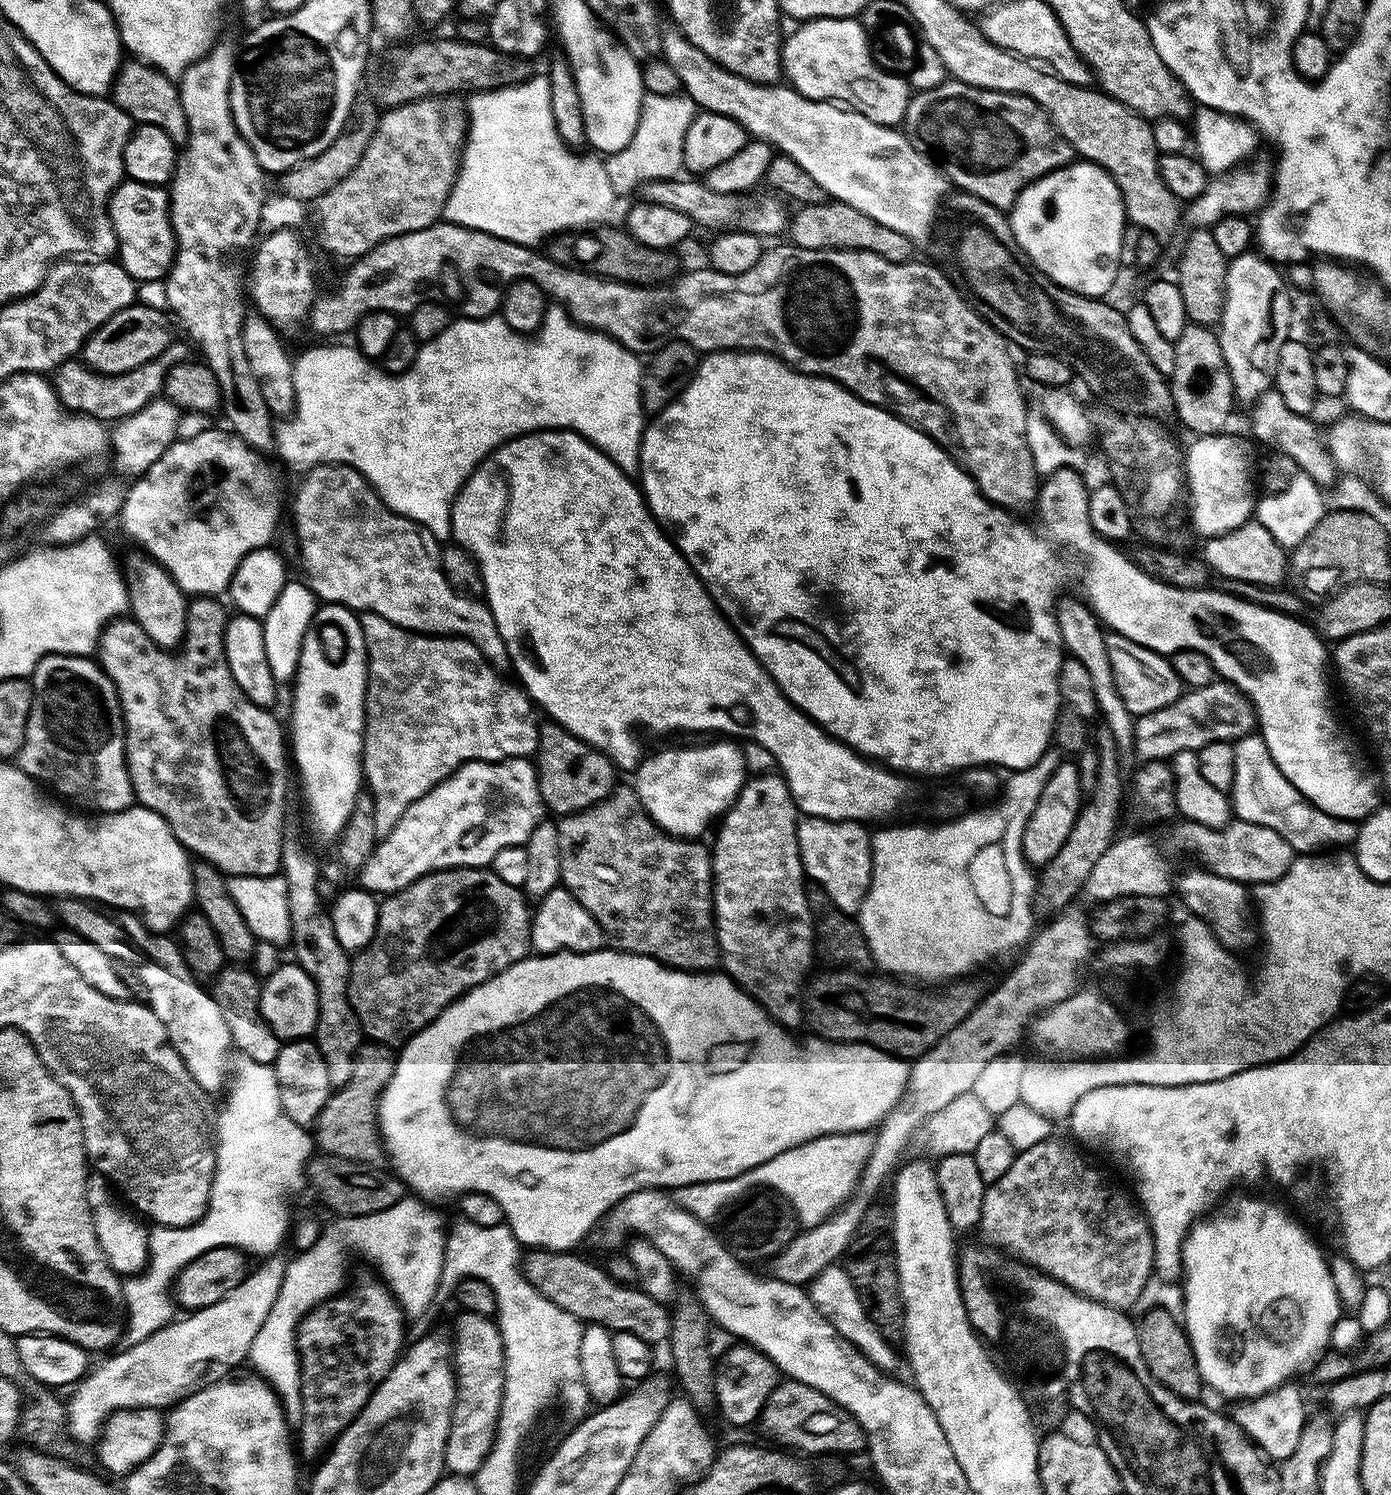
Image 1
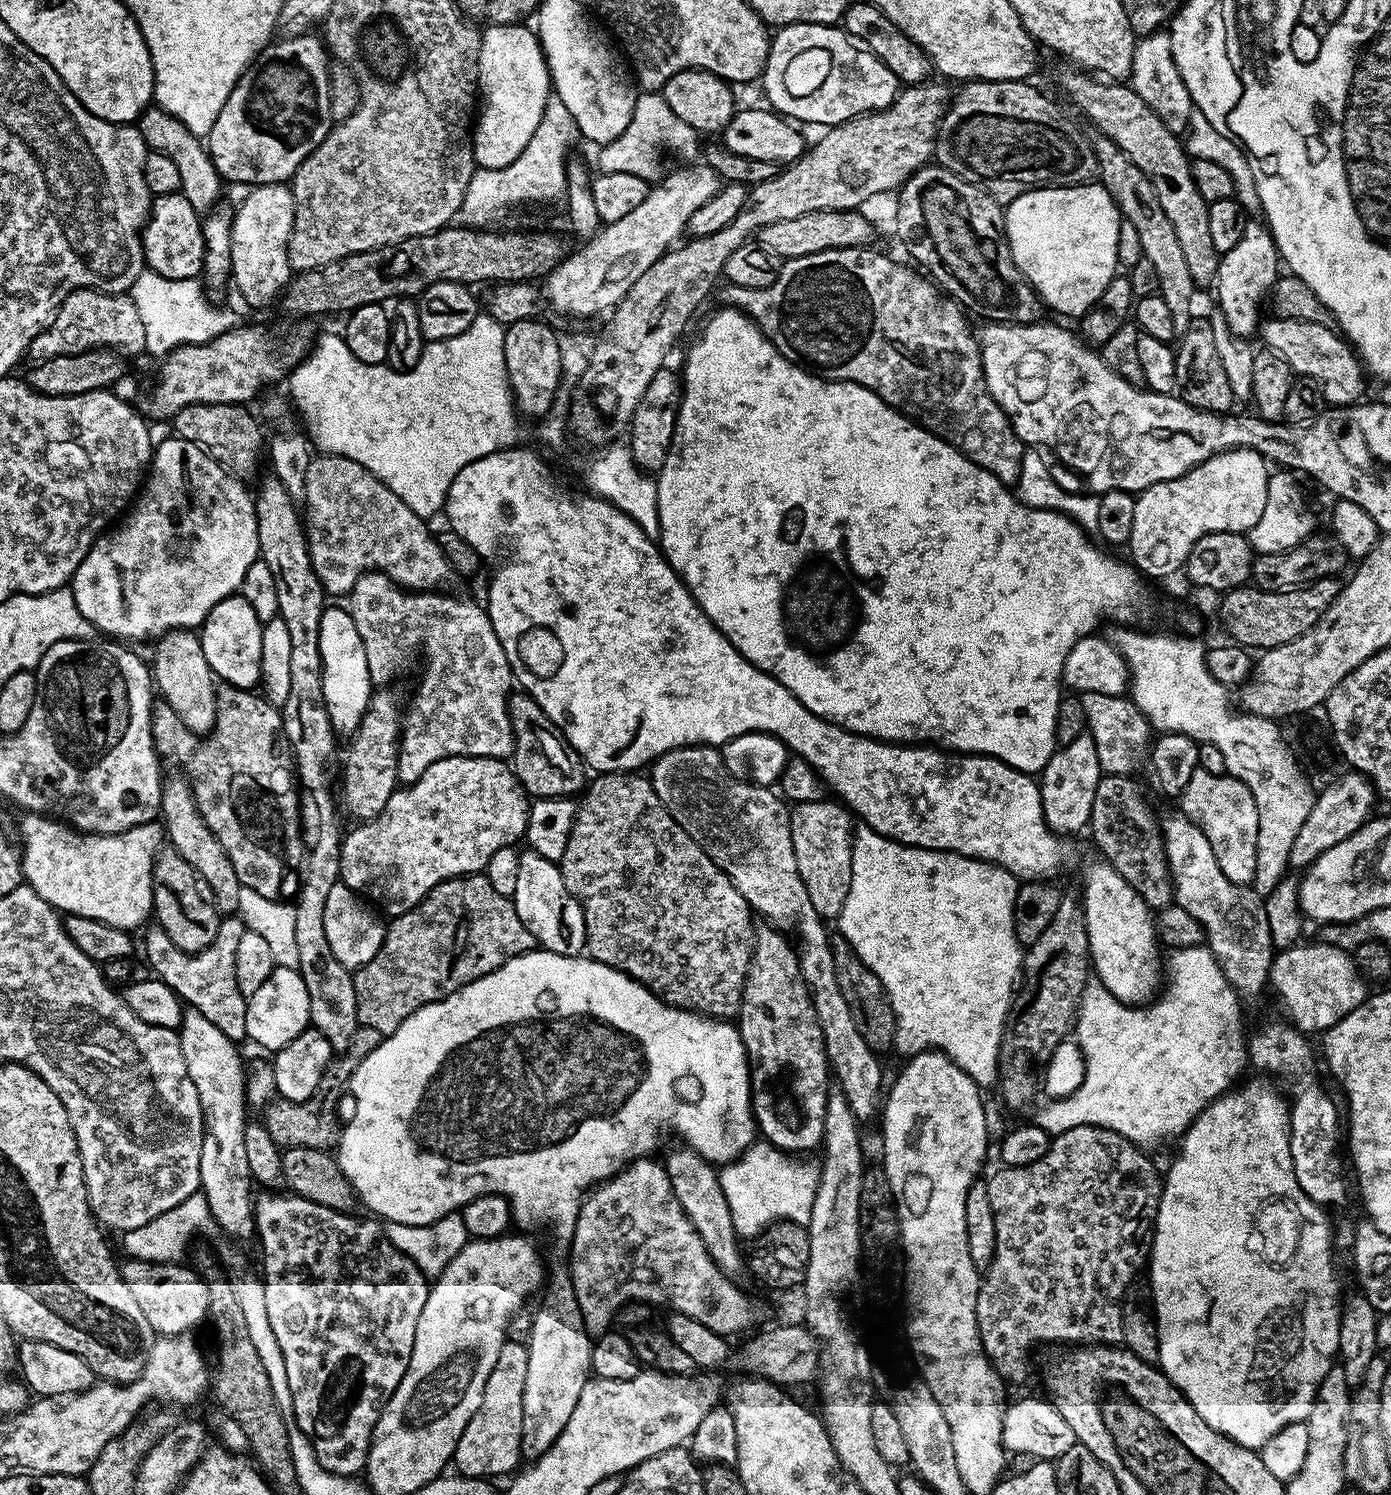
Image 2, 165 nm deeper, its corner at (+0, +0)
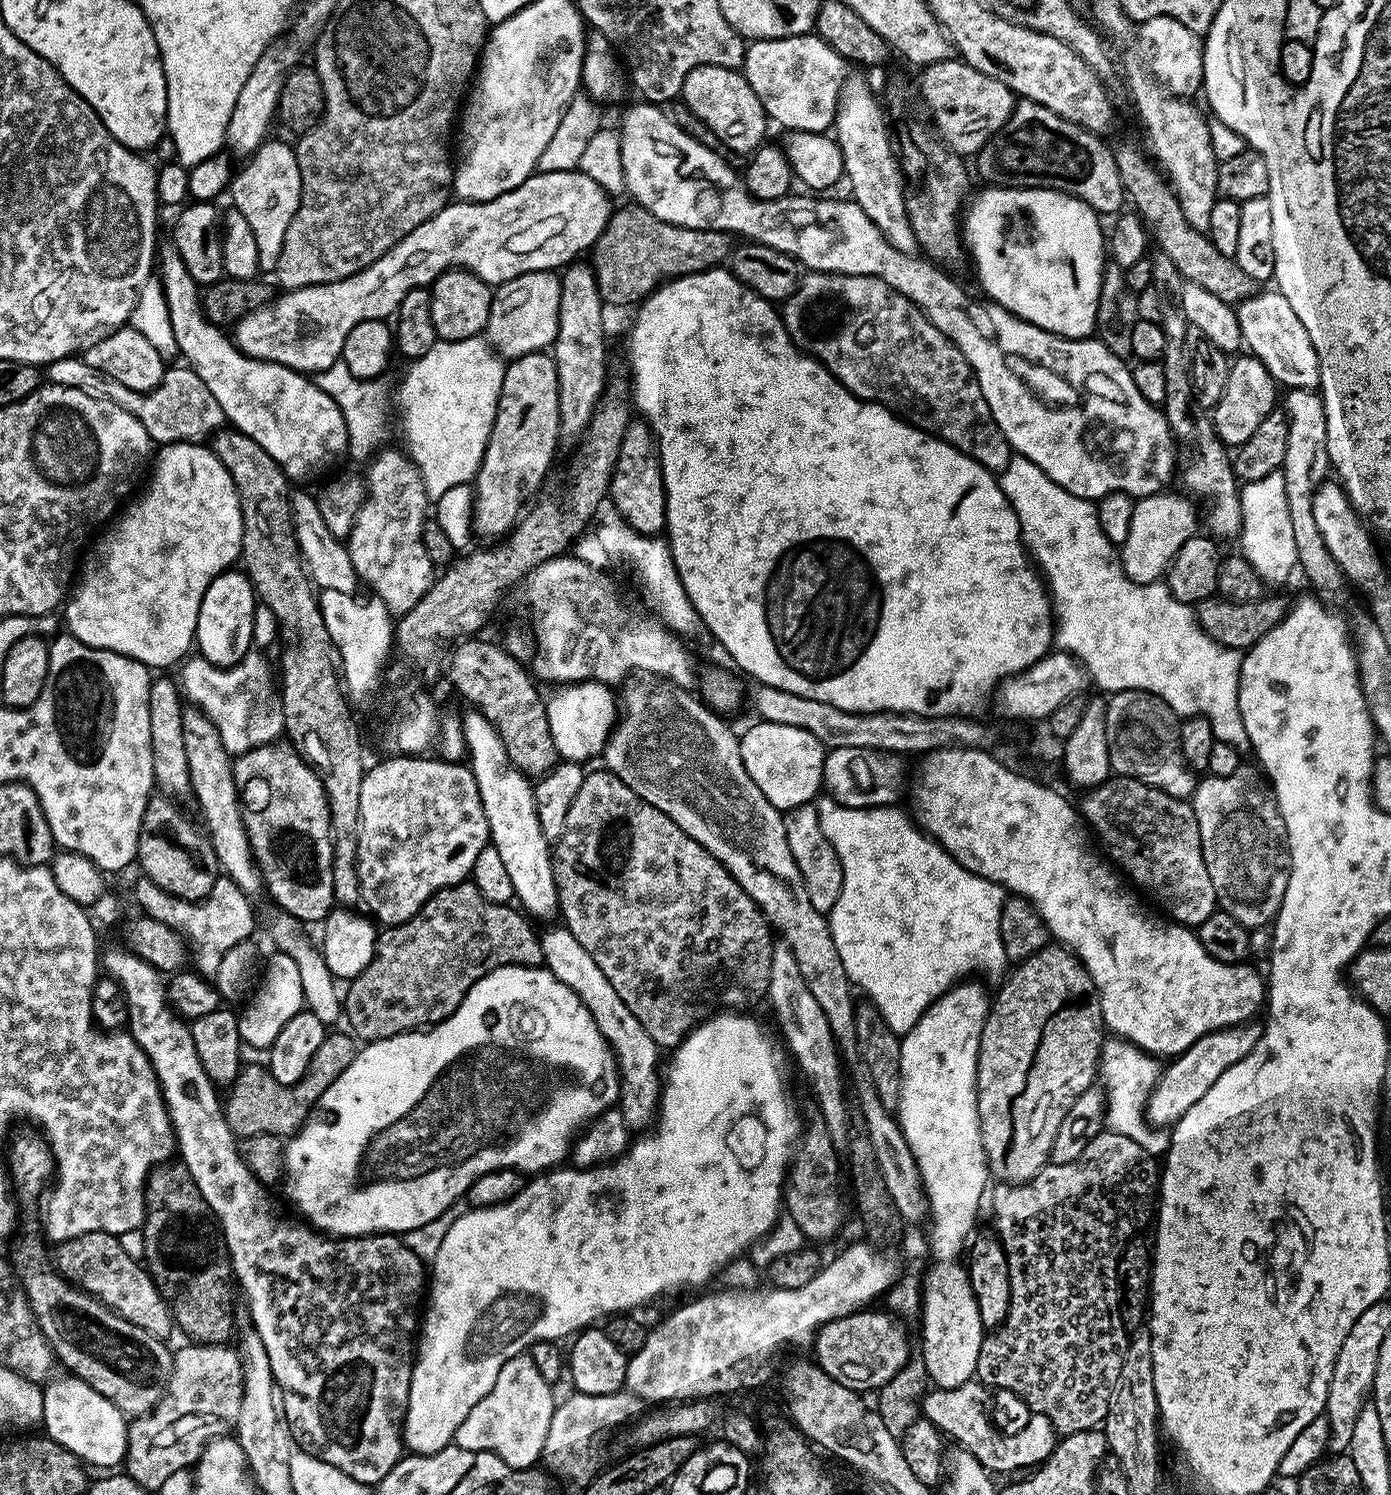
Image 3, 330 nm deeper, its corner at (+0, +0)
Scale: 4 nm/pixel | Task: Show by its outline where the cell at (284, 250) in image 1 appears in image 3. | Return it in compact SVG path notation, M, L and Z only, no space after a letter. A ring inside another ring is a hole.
M269 138L247 157L244 169L237 171L230 181L231 203L246 214L250 230L254 230L254 239L258 241L258 262L261 269L275 269L282 254L282 242L286 238L286 226L298 210L302 194L302 174L298 170L296 149L291 143Z

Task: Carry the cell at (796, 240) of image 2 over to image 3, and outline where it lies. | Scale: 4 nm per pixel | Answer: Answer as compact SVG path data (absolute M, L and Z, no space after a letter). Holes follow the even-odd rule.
M628 202L625 208L617 207L613 211L605 229L596 244L590 249L590 263L596 275L596 285L600 291L600 298L605 305L632 304L636 306L644 297L655 292L665 280L675 280L678 276L689 276L695 272L704 272L708 268L723 265L730 256L729 233L718 230L698 230L666 222L640 204Z

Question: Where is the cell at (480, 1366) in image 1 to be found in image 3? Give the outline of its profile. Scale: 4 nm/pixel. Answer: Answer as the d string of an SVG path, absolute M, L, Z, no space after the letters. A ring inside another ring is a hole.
M521 1354L510 1358L502 1370L498 1370L498 1382L466 1414L466 1422L458 1426L454 1443L462 1450L475 1452L492 1452L506 1466L515 1468L533 1467L543 1457L546 1446L546 1434L550 1431L550 1418L554 1418L554 1410L558 1403L557 1397L552 1397L553 1385L542 1378L538 1366L534 1366L531 1354Z

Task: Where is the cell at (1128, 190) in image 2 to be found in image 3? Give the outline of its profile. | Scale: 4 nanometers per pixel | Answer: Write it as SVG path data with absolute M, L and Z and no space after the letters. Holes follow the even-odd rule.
M1157 251L1151 257L1153 266L1152 284L1160 294L1162 302L1162 315L1159 326L1166 334L1166 350L1162 363L1166 370L1166 398L1162 411L1166 422L1172 431L1172 438L1182 449L1182 463L1178 468L1178 484L1180 484L1189 497L1197 501L1205 500L1208 503L1208 513L1203 513L1204 524L1213 537L1221 541L1239 537L1242 526L1242 506L1240 505L1241 485L1238 483L1236 473L1232 471L1230 452L1225 445L1216 438L1212 428L1212 421L1207 415L1196 416L1198 405L1192 398L1192 379L1190 378L1190 358L1184 339L1190 327L1188 319L1180 305L1180 289L1182 277L1178 274L1178 266L1170 262L1166 254Z

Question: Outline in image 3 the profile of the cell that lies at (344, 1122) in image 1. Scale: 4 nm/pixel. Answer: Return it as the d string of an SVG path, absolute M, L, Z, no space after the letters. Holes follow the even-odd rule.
M332 1030L325 1035L322 1046L318 1046L318 1054L314 1054L306 1074L296 1084L278 1082L278 1078L274 1078L274 1074L262 1065L241 1067L236 1080L227 1089L228 1100L226 1096L223 1101L224 1116L237 1137L272 1134L291 1138L309 1123L312 1107L315 1109L319 1105L322 1094L334 1086L342 1070L354 1062L358 1051L357 1041L347 1031L336 1031L340 1030Z

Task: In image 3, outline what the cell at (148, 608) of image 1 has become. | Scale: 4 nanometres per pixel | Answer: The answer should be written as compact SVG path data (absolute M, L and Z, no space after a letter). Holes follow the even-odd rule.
M195 706L185 707L182 714L182 734L186 741L186 763L190 765L191 795L200 807L199 819L206 829L208 841L216 855L223 875L230 877L250 898L262 892L262 873L252 856L244 811L240 808L240 792L232 773L233 757L222 746L222 738L210 717Z

